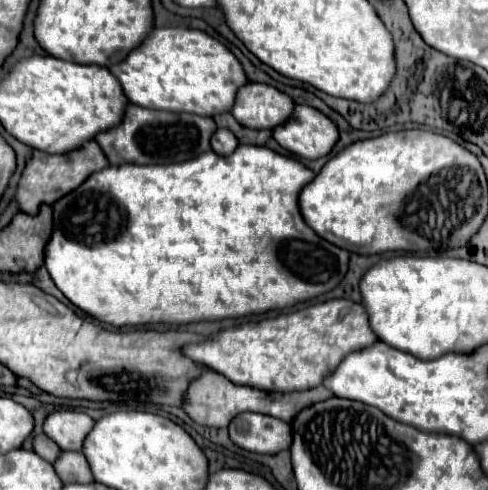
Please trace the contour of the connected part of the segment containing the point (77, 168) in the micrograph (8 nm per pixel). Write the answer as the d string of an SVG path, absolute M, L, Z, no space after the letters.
M94 140L86 142L84 148L68 152L68 154L46 154L46 152L34 150L32 160L28 162L28 166L18 182L16 200L20 204L20 210L26 214L38 214L40 204L54 204L64 194L70 194L72 190L76 190L76 186L80 186L80 182L84 182L84 178L88 178L88 174L94 174L96 170L102 170L104 166L110 166L110 164Z

